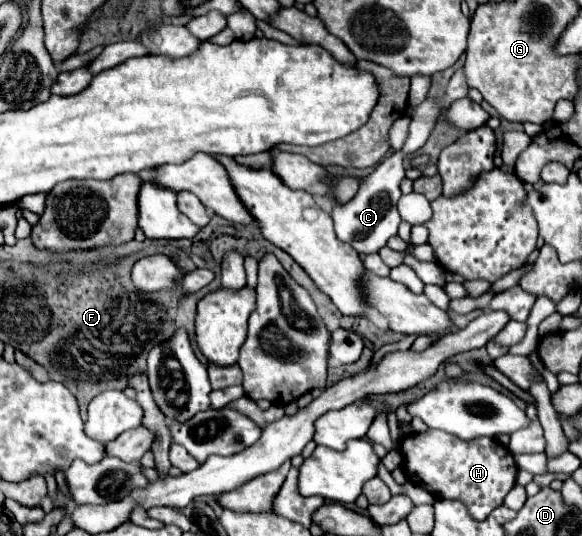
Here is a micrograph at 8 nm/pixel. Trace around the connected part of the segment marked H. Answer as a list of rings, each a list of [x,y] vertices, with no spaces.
[[[441,430],[411,434],[401,442],[401,456],[411,482],[423,486],[435,498],[461,500],[475,520],[485,520],[497,506],[501,506],[517,478],[517,466],[511,452],[495,442],[495,438],[485,436],[461,440]]]

